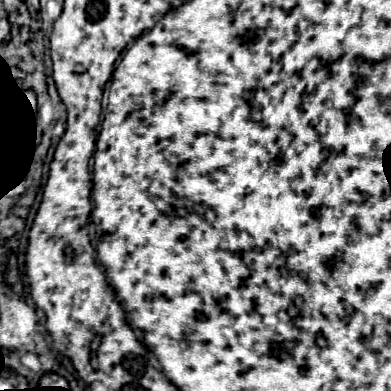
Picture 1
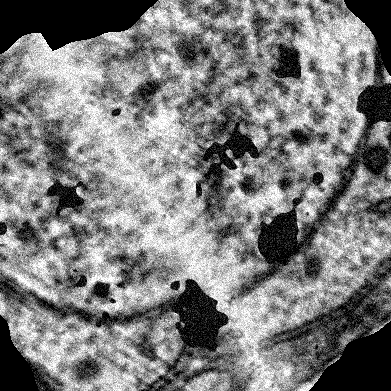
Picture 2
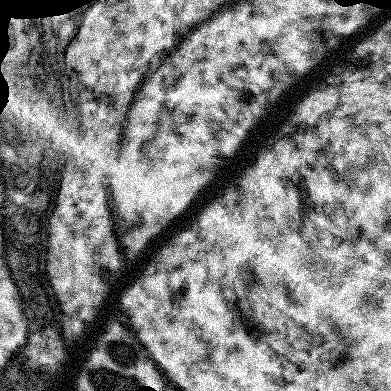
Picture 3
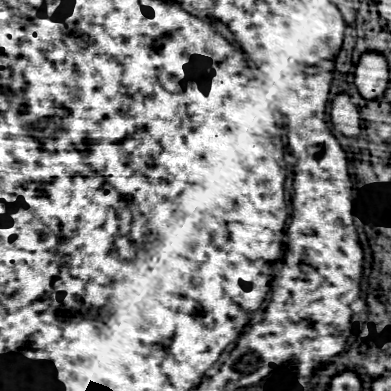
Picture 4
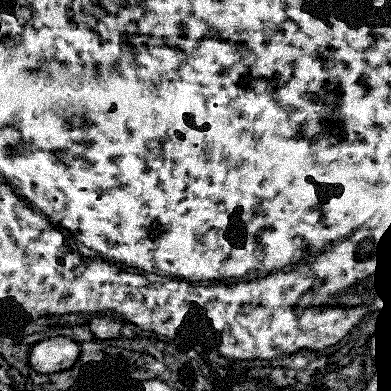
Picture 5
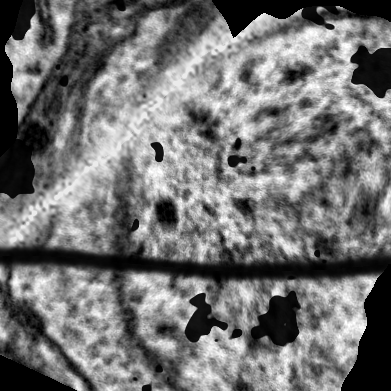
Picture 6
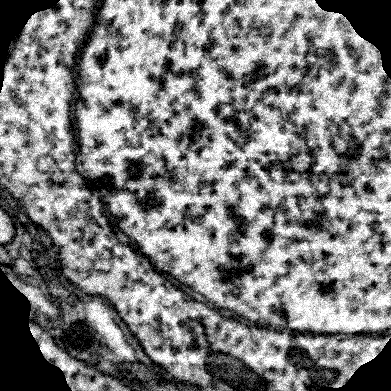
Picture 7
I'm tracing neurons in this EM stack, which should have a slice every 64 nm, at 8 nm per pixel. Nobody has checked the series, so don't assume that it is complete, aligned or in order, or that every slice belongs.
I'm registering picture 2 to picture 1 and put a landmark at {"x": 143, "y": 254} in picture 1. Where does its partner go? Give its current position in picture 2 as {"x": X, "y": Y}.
{"x": 280, "y": 207}

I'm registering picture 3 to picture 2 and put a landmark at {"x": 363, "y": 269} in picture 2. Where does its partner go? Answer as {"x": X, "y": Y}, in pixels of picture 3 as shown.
{"x": 75, "y": 316}

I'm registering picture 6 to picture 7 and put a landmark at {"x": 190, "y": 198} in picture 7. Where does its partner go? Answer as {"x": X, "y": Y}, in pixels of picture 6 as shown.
{"x": 194, "y": 199}

